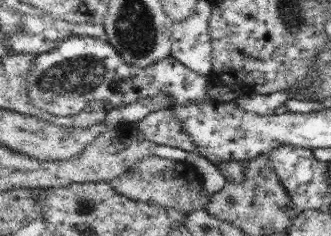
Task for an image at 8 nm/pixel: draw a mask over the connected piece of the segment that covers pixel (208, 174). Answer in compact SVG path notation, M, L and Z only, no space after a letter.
M160 145L160 149L156 149L158 157L172 157L172 159L180 159L193 165L200 176L203 192L206 195L211 195L220 191L224 187L225 177L218 169L217 165L202 157L196 150L191 152L179 147L172 147L171 145Z

